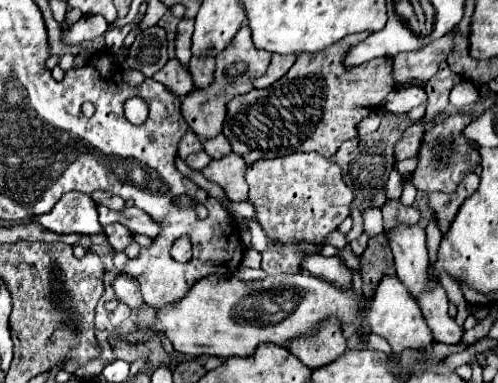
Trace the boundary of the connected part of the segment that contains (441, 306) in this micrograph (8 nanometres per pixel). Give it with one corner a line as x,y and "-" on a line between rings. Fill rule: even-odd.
411,226
411,228
395,228
395,232
391,232
389,236
389,246
393,250
395,256
395,268
397,268
397,276
399,280
403,280
403,284
407,284
409,294
417,300
423,318
427,322
427,326
433,330
435,342
443,342
443,344
461,344
463,340
463,328
455,324
455,320
451,316
447,316
447,294
441,288
441,284
437,284
435,280
431,280
429,276
429,260
427,260
427,246
425,246
425,232
419,226

